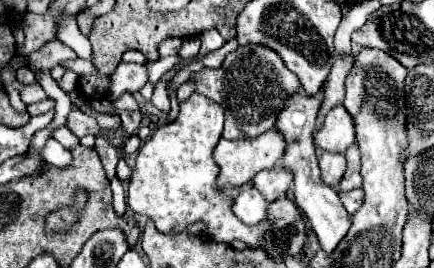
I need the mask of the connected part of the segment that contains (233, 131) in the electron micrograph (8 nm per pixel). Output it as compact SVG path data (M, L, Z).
M240 46L236 52L226 56L220 68L204 68L202 72L192 74L192 80L196 80L196 92L224 106L226 120L222 136L226 140L238 140L242 138L240 134L256 138L270 130L284 100L302 88L296 74L282 64L280 56L264 46Z

